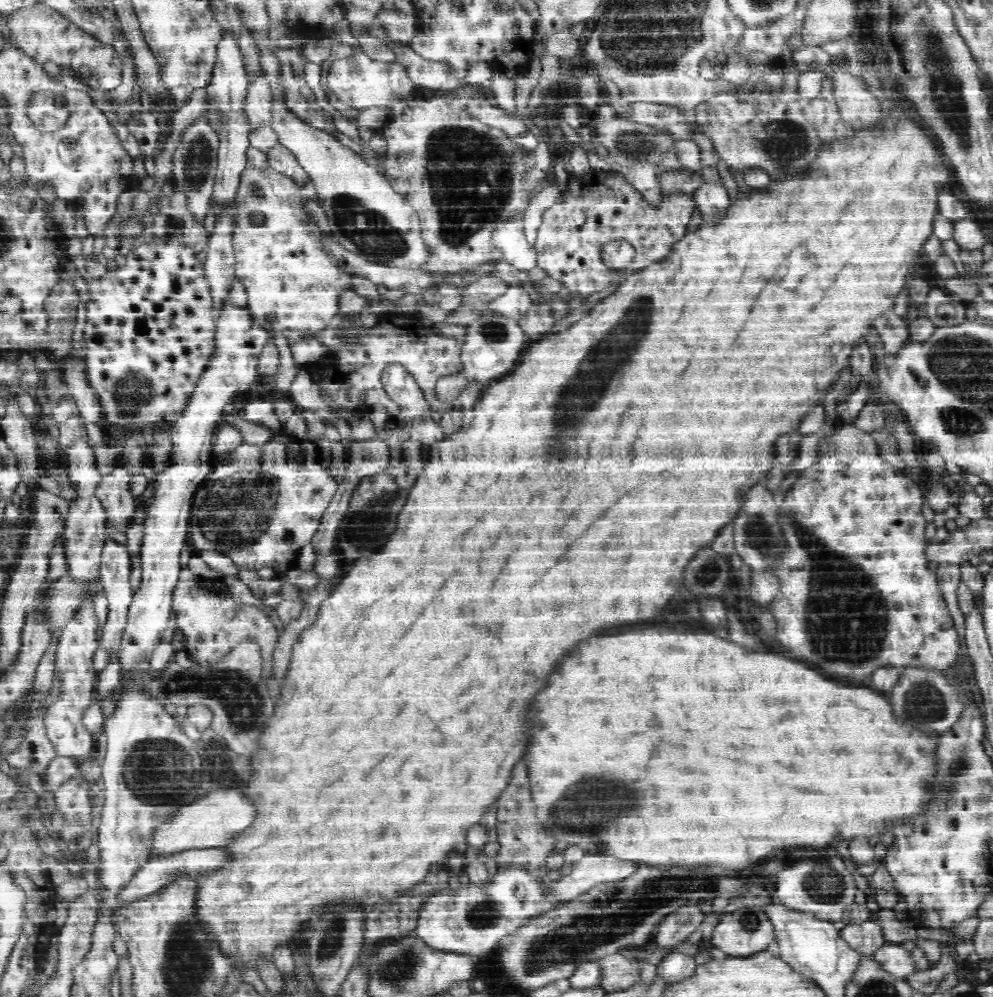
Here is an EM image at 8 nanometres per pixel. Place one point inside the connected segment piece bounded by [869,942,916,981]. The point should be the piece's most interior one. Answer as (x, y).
(891, 957)

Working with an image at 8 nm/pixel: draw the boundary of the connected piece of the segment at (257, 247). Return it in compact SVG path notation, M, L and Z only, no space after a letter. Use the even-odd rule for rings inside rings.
M248 163L246 168L242 174L240 174L239 180L239 189L237 192L237 197L235 200L235 209L233 210L232 217L232 230L231 230L231 241L232 247L234 247L234 270L236 271L236 276L238 282L244 286L244 290L246 290L246 294L248 296L247 304L248 310L250 310L250 314L254 314L256 316L256 322L262 322L262 316L264 316L264 312L274 312L274 314L270 314L270 318L272 320L278 320L274 326L264 326L268 332L272 332L272 334L284 334L284 332L308 332L308 330L322 330L330 324L330 320L338 314L338 310L340 310L340 296L344 294L344 292L348 292L350 288L352 288L352 292L356 292L356 286L354 286L354 278L356 278L356 274L354 274L354 270L350 268L350 265L346 266L346 262L342 264L340 260L344 260L344 258L338 258L338 254L334 255L330 252L329 248L324 244L324 232L320 230L320 226L318 226L318 222L316 222L316 218L312 216L312 212L310 212L310 208L308 208L308 196L304 196L304 192L302 192L303 186L298 183L294 178L275 170L272 166L264 166L264 168L256 168L254 164ZM252 212L260 212L264 214L264 221L262 224L254 225L250 222L250 213Z

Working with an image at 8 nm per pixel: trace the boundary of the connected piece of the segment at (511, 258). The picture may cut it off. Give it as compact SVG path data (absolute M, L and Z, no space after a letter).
M522 222L502 224L492 241L502 250L503 260L518 268L536 268L538 254L525 235Z

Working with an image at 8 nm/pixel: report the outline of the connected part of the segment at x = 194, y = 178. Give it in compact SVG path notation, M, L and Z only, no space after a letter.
M202 111L190 124L186 124L186 128L180 132L176 140L176 148L172 150L172 173L169 187L184 194L188 212L197 224L207 225L206 216L208 212L211 212L213 190L219 168L220 146L217 127L213 126L209 114Z

